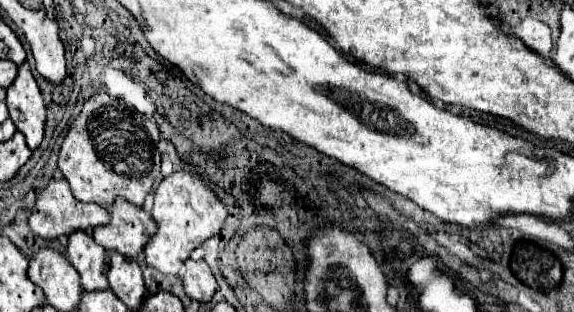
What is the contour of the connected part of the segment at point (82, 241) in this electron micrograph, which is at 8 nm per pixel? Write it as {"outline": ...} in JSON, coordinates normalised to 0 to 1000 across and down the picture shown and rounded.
{"outline":[[[124,747],[117,779],[117,830],[134,862],[141,888],[141,920],[148,933],[186,926],[186,804],[176,798],[159,753]]]}

